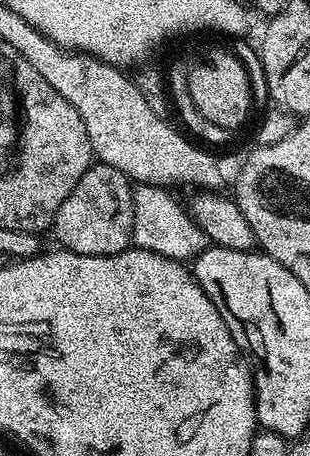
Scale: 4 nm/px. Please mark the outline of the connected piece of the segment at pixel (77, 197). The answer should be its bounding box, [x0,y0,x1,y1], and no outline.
[52,163,134,257]

